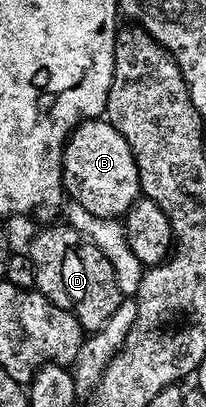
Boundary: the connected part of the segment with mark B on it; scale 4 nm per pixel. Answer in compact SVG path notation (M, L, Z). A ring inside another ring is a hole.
M107 119L83 121L69 136L64 145L64 191L75 204L107 220L127 216L133 204L141 199L140 175L130 142Z

